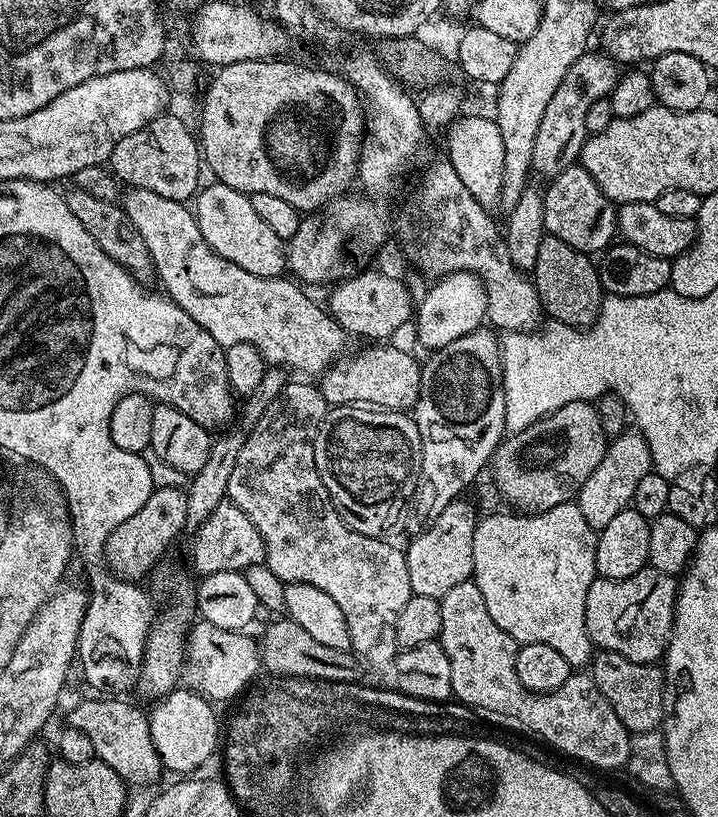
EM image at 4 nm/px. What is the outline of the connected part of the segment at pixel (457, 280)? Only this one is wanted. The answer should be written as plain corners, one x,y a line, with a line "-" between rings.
449,272
433,284
436,285
421,300
419,297
414,308
416,336
427,350
450,346
450,342
477,331
485,323
488,314
484,283
475,272

